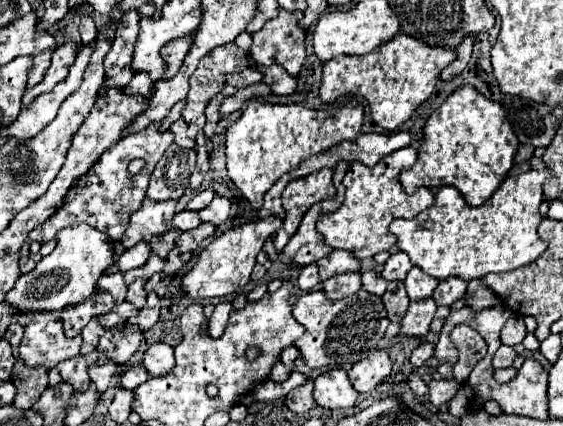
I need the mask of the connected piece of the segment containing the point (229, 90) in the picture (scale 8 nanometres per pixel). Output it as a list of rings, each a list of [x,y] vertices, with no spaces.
[[[226,85],[226,89],[222,89],[210,103],[208,103],[208,107],[206,107],[206,119],[208,119],[208,129],[214,129],[216,127],[216,123],[220,121],[220,115],[218,115],[218,111],[220,111],[220,105],[222,105],[222,101],[228,97],[228,95],[234,95],[236,93],[236,89],[232,87],[232,85]]]

